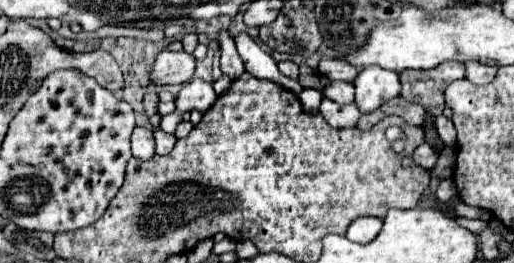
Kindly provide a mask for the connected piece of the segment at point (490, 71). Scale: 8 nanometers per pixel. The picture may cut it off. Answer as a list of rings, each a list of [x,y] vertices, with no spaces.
[[[470,61],[466,63],[466,79],[476,83],[476,85],[486,85],[490,81],[494,81],[498,73],[498,67],[496,65],[482,65],[482,63],[476,63],[476,61]]]

